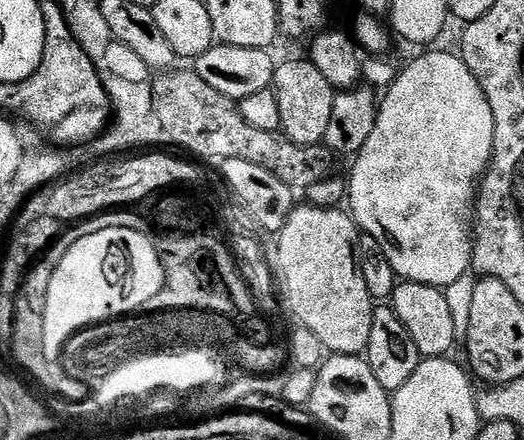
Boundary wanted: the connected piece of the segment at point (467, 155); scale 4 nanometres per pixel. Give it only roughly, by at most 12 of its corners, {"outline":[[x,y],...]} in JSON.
{"outline":[[457,53],[397,75],[348,173],[395,275],[474,264],[492,108]]}

